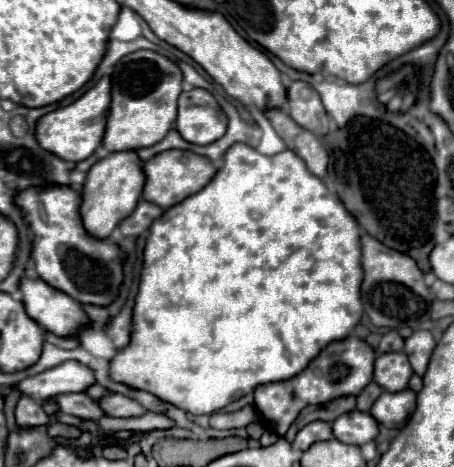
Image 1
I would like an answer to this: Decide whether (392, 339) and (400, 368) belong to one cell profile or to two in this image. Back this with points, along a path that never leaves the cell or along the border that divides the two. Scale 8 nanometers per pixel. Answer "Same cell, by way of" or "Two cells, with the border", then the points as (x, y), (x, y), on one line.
Two cells, with the border (377, 354), (403, 351)

